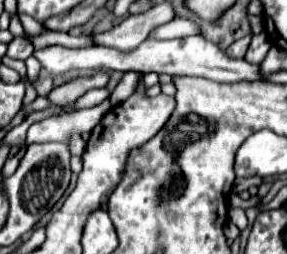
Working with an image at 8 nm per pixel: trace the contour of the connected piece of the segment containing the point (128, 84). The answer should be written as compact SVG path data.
M126 73L126 75L122 77L122 81L118 83L118 87L116 87L116 89L112 91L112 95L110 95L112 105L116 107L116 105L120 105L122 101L126 101L126 99L134 93L136 83L138 83L138 75L136 75L136 73Z

